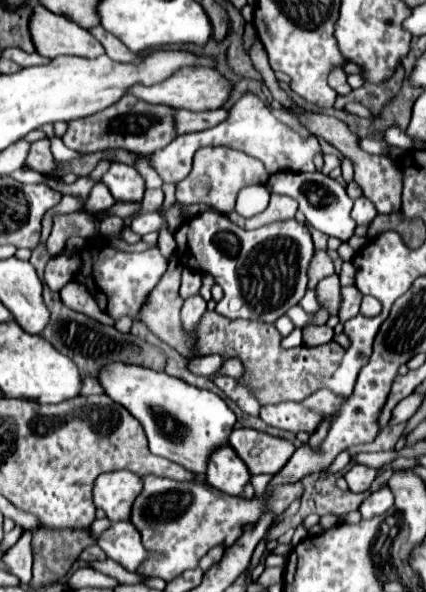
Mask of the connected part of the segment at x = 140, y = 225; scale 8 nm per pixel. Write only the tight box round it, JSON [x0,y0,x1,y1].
[131,212,161,236]

